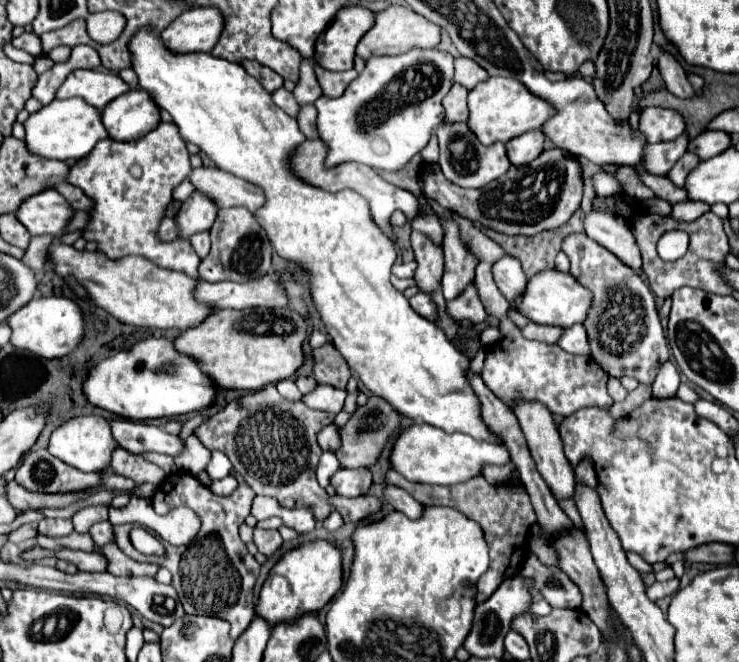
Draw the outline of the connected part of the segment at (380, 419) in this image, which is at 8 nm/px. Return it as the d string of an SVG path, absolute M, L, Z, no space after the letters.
M369 396L365 406L357 406L351 414L349 422L341 428L341 448L337 450L337 458L343 468L361 468L371 466L381 456L385 444L389 442L391 434L401 426L401 414L387 402L377 396Z

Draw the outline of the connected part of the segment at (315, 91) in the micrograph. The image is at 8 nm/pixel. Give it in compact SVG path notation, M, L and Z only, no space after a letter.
M301 58L301 80L297 82L295 90L293 90L293 96L299 104L313 104L319 96L321 96L321 88L317 84L317 78L315 78L315 60L309 58Z

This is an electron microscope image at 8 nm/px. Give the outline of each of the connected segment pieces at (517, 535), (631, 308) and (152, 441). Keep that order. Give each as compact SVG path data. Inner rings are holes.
M389 470L385 480L387 480L387 484L407 490L423 506L451 506L481 524L481 528L485 532L485 540L489 544L491 566L489 566L487 574L483 574L481 580L477 582L477 588L479 588L477 602L485 602L499 588L499 584L503 580L519 574L521 564L527 556L529 528L537 522L537 516L533 512L533 506L529 502L529 494L525 492L523 482L515 484L515 488L513 488L513 484L489 484L483 476L477 476L465 484L457 484L457 486L431 486L431 484L409 482L397 470Z
M583 232L569 234L561 248L571 260L571 274L595 296L593 308L583 324L589 334L593 360L597 360L597 364L601 364L601 368L605 368L605 372L613 378L631 376L641 384L653 384L661 364L669 358L669 348L649 286L637 272L617 260L617 256L613 256L607 248L589 240Z
M119 418L119 420L111 420L111 430L119 446L133 454L153 450L169 456L179 456L185 448L185 440L181 436L169 434L157 426L149 426L143 422Z

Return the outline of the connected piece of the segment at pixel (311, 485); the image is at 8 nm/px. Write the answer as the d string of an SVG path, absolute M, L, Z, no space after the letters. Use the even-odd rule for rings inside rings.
M275 384L265 386L259 392L245 394L215 416L205 420L195 434L209 450L223 452L237 474L255 490L255 494L275 498L283 508L313 508L315 522L323 522L331 512L339 512L345 522L359 522L369 514L375 514L381 506L375 496L329 496L315 478L315 468L321 458L321 448L317 444L317 432L331 424L335 414L311 410L301 402L285 400Z

